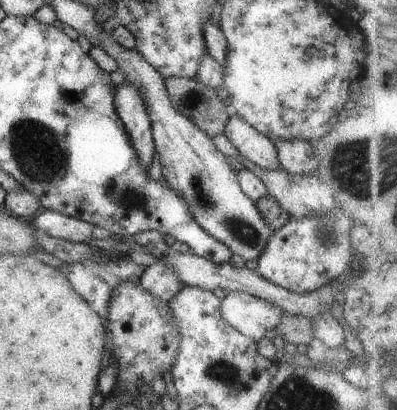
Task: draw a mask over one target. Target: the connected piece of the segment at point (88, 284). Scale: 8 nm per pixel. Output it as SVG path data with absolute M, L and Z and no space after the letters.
M113 253L109 262L93 262L93 260L87 260L87 262L71 262L71 264L69 262L63 262L59 270L65 274L67 284L75 290L75 293L79 294L79 297L83 298L91 306L91 310L95 310L99 314L101 320L105 320L107 308L109 308L109 302L113 298L115 286L119 286L121 282L139 283L141 274L145 272L145 266L135 264L128 254Z

